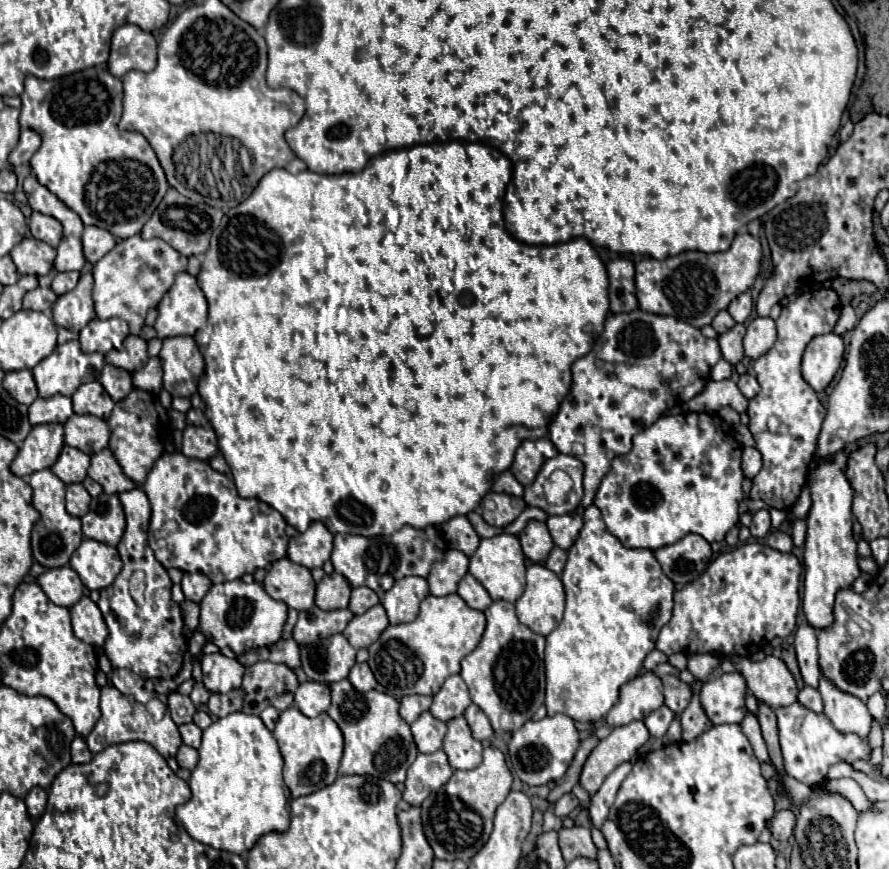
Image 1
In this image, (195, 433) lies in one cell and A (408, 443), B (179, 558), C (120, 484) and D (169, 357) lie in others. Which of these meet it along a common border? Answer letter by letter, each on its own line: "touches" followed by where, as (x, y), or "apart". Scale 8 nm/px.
A: touches (216, 438)
B: touches (194, 458)
C: apart
D: apart

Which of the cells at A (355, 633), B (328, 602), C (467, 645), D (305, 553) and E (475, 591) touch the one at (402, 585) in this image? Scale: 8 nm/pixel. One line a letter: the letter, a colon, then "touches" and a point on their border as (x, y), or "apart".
A: touches (386, 612)
B: apart
C: touches (416, 615)
D: apart
E: apart

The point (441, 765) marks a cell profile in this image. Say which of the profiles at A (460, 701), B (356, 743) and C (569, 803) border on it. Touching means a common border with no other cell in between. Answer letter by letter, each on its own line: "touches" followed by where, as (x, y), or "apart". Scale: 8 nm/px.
A: apart
B: touches (409, 766)
C: apart

